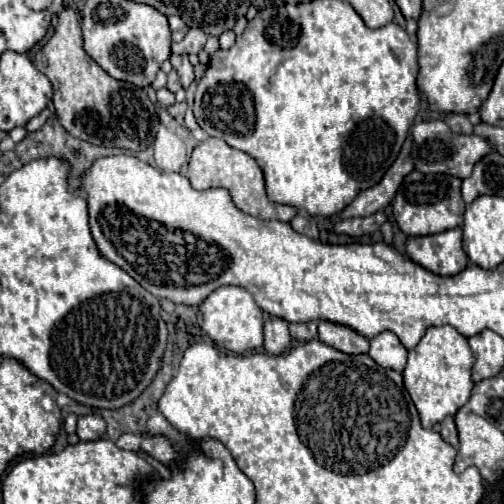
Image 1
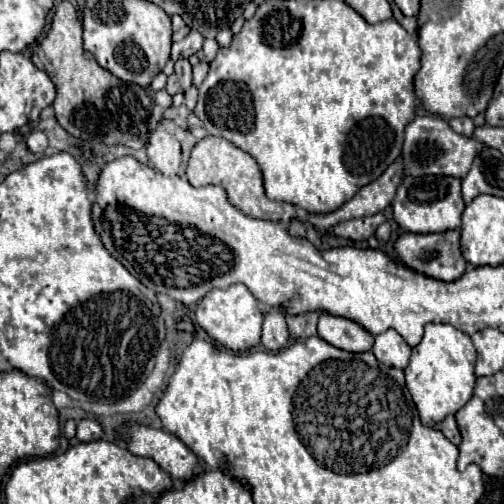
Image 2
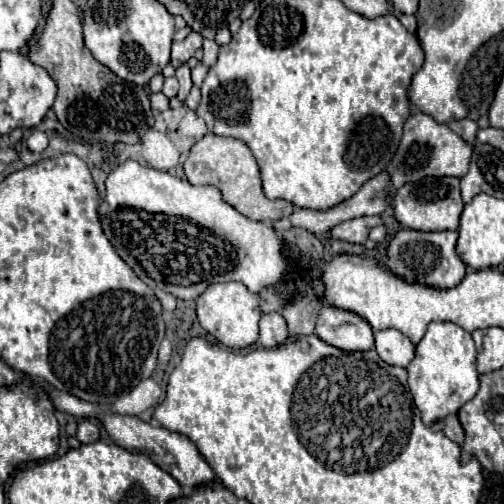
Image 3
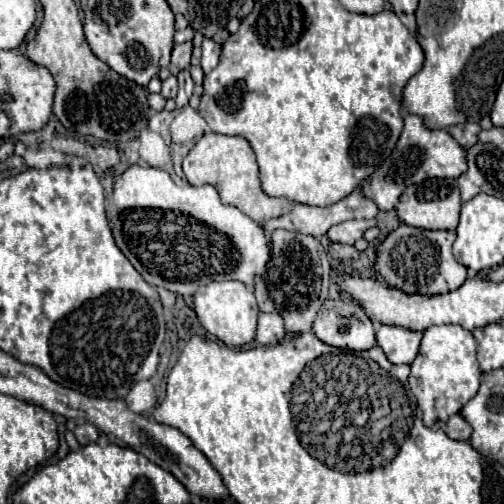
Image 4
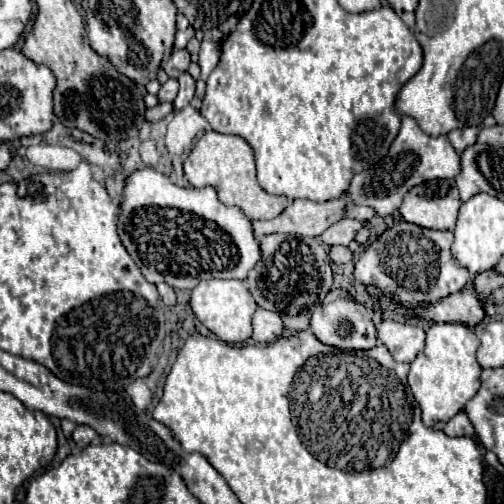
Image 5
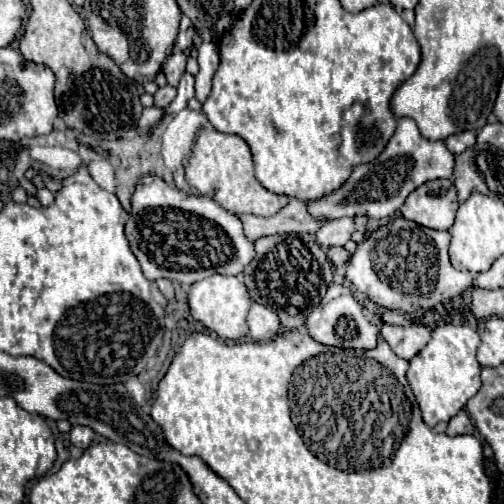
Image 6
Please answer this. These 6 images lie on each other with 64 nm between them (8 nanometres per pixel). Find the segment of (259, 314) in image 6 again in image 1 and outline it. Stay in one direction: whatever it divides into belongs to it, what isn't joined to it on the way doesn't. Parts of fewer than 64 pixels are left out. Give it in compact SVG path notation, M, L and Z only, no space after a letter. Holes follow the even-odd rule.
M270 316L264 322L264 348L270 354L280 354L290 346L290 332L288 332L288 324L278 318L278 316Z

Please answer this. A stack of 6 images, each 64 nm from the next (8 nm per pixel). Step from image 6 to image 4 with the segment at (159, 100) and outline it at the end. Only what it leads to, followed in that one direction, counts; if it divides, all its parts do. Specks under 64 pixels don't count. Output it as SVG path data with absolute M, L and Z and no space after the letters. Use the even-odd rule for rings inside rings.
M168 76L164 82L162 82L162 96L164 98L176 98L176 92L178 92L178 80L174 76Z

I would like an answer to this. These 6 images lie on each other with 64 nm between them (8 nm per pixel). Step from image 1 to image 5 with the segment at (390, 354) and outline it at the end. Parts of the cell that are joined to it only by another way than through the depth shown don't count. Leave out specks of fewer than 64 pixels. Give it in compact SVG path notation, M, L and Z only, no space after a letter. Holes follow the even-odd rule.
M382 320L378 326L378 338L396 362L412 362L424 350L426 332L422 326Z

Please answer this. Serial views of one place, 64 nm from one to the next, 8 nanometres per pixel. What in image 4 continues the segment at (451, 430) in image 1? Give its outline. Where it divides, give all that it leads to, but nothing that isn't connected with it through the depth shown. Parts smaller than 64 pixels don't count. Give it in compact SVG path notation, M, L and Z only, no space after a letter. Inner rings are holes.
M454 414L448 422L446 422L446 428L444 432L454 438L454 440L468 440L470 434L472 434L472 428L470 424L460 416L460 414Z

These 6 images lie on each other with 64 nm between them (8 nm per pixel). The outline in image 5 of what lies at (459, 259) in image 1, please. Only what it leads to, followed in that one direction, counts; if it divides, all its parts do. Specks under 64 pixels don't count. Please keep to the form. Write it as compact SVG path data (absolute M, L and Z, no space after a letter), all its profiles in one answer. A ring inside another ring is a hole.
M396 222L392 228L384 230L356 260L354 276L366 288L378 290L382 296L390 298L402 306L426 306L434 304L450 294L460 292L470 284L470 274L466 268L454 264L450 256L450 244L454 234L442 230L420 228L410 222Z

